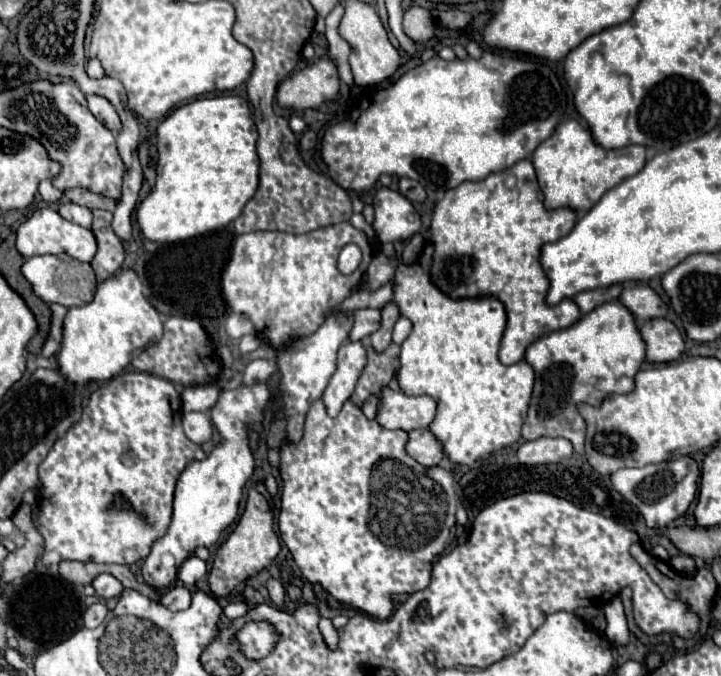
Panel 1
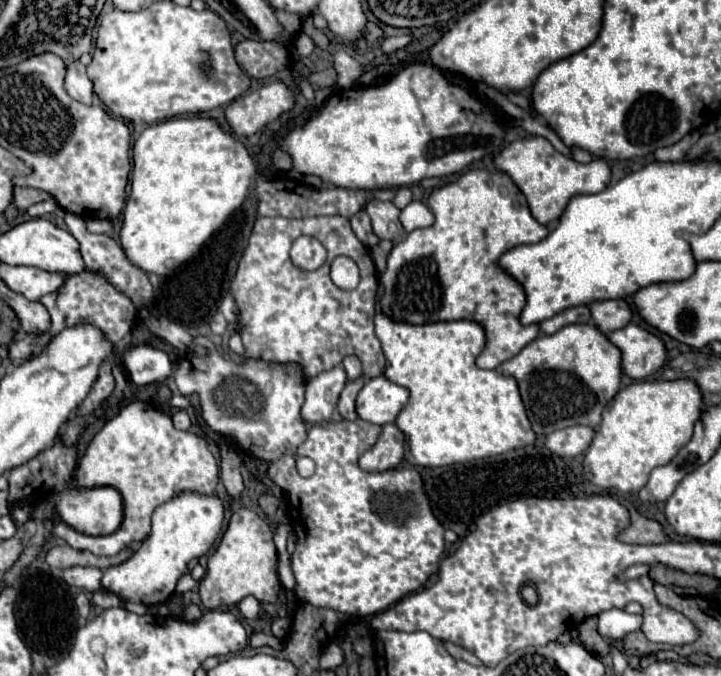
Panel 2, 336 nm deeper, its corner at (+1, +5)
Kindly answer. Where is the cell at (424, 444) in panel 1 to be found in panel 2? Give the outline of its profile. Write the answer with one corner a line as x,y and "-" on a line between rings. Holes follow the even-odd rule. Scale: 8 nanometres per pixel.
384,425
378,443
360,457
360,465
366,471
384,471
398,467
404,461
406,437
396,425

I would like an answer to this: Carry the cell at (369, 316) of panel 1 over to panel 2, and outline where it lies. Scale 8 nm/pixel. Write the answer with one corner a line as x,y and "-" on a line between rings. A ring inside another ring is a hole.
346,355
346,357
344,357
344,361
342,361
342,365
344,365
346,375
348,375
348,379
350,379
350,381
362,375
362,363
360,363
360,359
358,359
356,355

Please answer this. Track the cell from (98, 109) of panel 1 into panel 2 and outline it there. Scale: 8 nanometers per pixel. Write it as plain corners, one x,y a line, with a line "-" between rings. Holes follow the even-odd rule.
74,61
68,65
68,73
66,73
66,89
68,93
84,103
84,105
92,105
94,103
94,89
92,89
92,81
86,75
86,67
80,61

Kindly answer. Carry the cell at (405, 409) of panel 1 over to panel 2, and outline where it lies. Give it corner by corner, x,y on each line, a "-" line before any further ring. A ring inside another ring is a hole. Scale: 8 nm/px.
384,373
366,381
356,399
356,411
360,419
374,425
394,423
402,405
408,401
408,391
390,379

